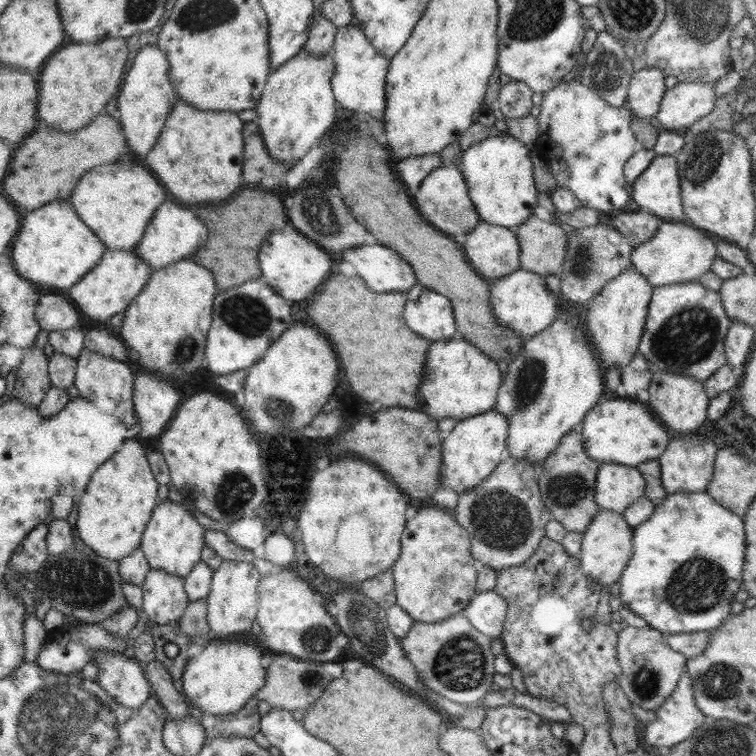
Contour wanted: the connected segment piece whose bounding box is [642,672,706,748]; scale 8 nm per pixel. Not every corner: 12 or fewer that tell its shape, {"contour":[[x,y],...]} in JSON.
{"contour":[[684,672],[644,722],[644,742],[673,747],[706,720]]}

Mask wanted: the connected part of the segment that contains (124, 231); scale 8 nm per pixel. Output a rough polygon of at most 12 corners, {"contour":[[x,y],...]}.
{"contour":[[146,168],[86,172],[68,199],[106,249],[131,250],[164,198]]}

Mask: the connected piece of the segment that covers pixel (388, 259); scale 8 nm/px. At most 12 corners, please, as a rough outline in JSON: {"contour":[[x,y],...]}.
{"contour":[[378,242],[348,248],[374,292],[407,292],[418,282],[408,261]]}

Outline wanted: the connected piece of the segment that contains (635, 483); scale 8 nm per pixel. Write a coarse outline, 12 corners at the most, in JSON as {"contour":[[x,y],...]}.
{"contour":[[599,463],[594,498],[623,513],[644,494],[637,467]]}

